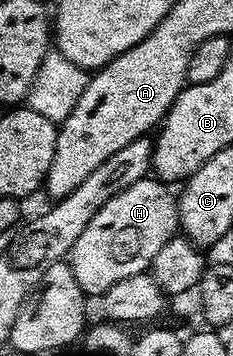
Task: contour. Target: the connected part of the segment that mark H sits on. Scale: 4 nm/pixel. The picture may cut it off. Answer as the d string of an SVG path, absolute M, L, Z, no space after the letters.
M158 178L133 182L133 186L121 190L121 194L109 198L109 202L93 214L89 226L81 230L81 238L77 238L71 247L69 263L73 278L77 278L88 297L98 298L113 286L113 282L148 271L157 250L176 235L179 205L176 193L167 188L170 187Z

